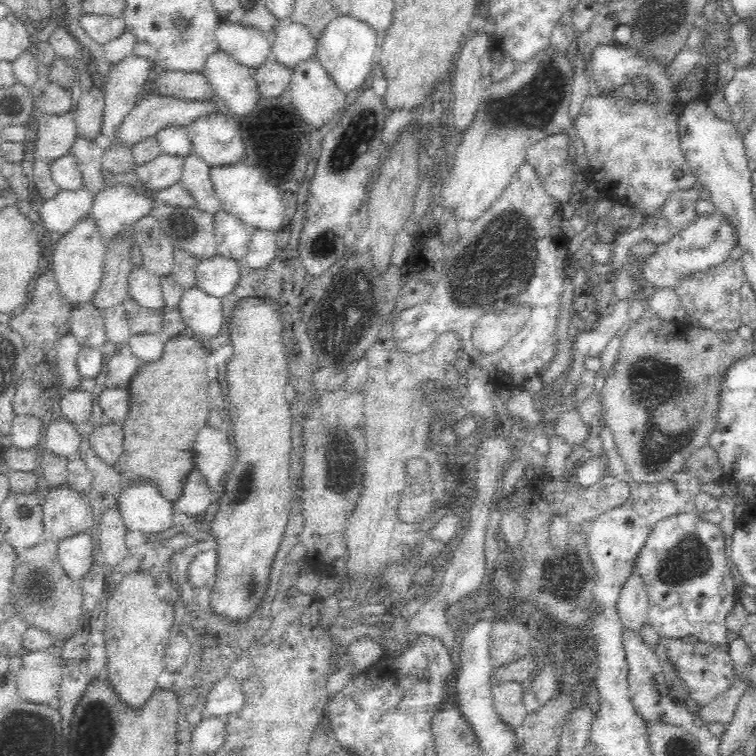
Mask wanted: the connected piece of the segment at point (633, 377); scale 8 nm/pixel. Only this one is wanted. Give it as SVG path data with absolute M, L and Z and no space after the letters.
M649 306L644 314L621 333L612 368L605 377L602 390L600 417L610 428L623 456L625 467L638 482L660 482L686 467L689 456L709 444L709 438L718 426L722 406L722 382L726 372L736 362L753 354L752 343L742 339L738 331L720 331L713 328L661 318Z

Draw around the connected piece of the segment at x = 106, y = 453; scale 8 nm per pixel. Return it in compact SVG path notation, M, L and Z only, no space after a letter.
M104 421L101 426L94 427L89 434L89 444L100 460L110 466L116 462L123 453L125 434L122 422Z

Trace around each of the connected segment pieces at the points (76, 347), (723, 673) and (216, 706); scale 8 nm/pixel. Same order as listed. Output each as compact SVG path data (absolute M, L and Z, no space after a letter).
M67 332L55 344L55 371L58 386L65 392L80 389L80 383L83 381L78 368L77 356L83 345L77 341L72 332Z
M663 637L667 658L673 662L678 676L684 680L689 691L689 698L695 700L698 706L704 708L714 701L714 698L725 692L732 682L735 672L735 660L731 657L729 643L702 642L691 638L684 642L680 638Z
M224 678L218 686L214 686L210 692L206 692L206 716L226 716L242 710L244 696L242 694L242 681L236 678Z

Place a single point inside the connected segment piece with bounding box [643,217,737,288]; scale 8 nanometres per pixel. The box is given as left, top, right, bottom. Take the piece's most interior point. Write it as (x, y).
(708, 242)

